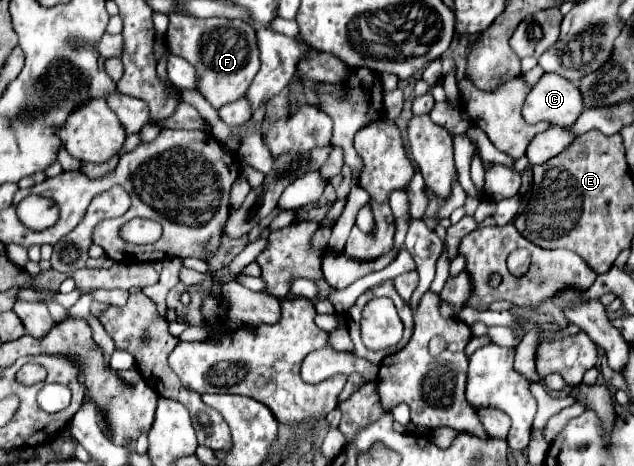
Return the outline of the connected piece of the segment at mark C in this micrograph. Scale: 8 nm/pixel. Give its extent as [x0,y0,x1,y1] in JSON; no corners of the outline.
[522,72,584,128]

